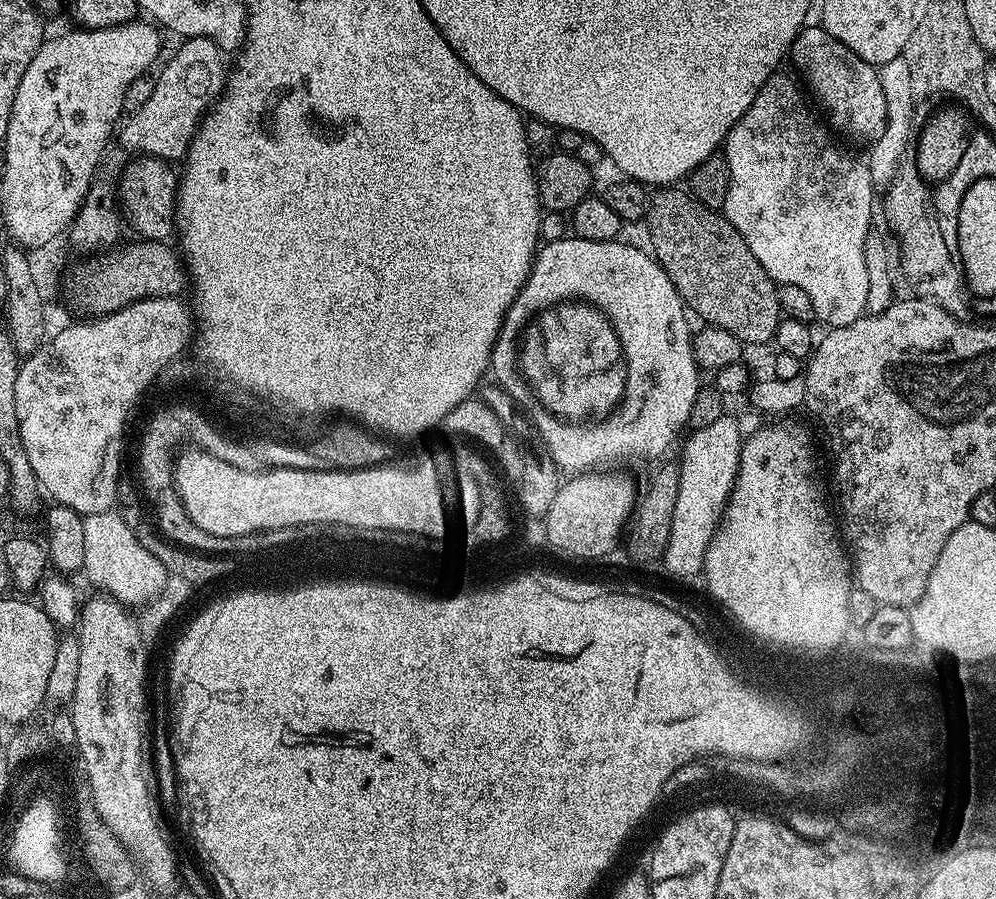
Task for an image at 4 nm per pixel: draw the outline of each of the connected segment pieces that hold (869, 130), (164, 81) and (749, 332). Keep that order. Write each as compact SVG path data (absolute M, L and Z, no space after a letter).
M822 26L815 27L801 28L790 49L790 60L796 63L797 70L804 75L803 83L807 91L814 100L816 95L815 103L824 107L829 120L827 123L837 133L840 131L852 140L865 142L882 138L882 130L886 130L886 98L882 95L877 65L858 58L854 50L842 46L842 42L838 42L838 38L834 38L834 34L830 34Z
M194 36L181 44L184 45L168 61L163 61L164 69L155 73L154 94L150 94L142 110L131 113L128 121L125 119L119 125L118 140L120 136L121 146L132 152L128 154L156 156L169 162L183 161L204 113L211 109L224 90L226 64L224 68L223 53L215 42L211 38Z
M664 186L659 189L657 196L651 197L646 225L648 224L648 236L652 239L651 251L661 266L666 270L670 282L678 290L685 305L693 313L704 319L705 325L721 328L729 331L743 342L749 344L764 344L773 339L776 335L776 328L779 326L782 313L780 311L780 299L776 293L778 287L776 281L762 270L762 262L750 254L750 246L730 226L730 222L717 209L707 208L702 202L698 202L691 191L680 186Z

